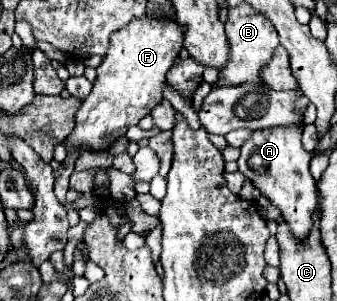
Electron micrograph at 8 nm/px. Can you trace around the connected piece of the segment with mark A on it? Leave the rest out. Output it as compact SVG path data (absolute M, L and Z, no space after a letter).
M298 124L298 128L264 128L254 130L254 136L246 140L240 148L238 166L240 172L254 182L254 186L270 198L274 206L280 208L282 218L288 222L290 230L298 240L304 240L312 228L312 214L316 208L316 182L308 170L312 154L308 154L302 148L302 128L304 124Z

